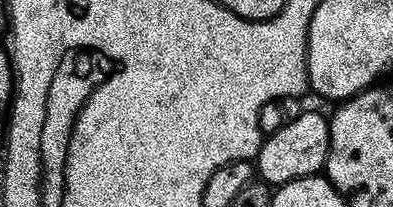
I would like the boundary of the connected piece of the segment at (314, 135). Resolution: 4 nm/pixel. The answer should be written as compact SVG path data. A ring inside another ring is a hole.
M302 112L263 139L256 157L256 172L265 183L281 186L305 176L317 176L325 169L330 153L330 122L318 112Z

